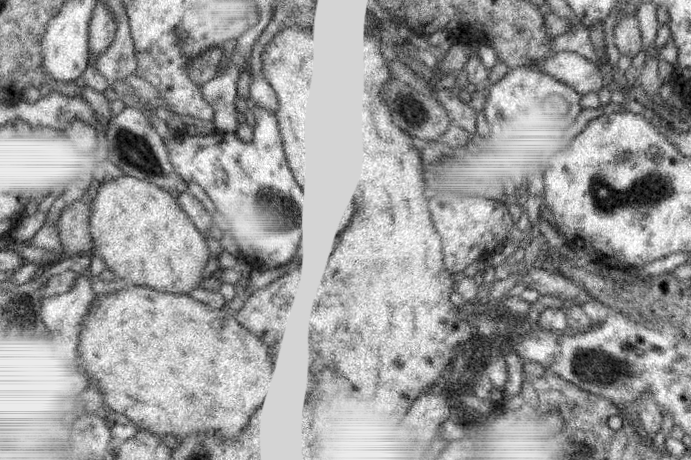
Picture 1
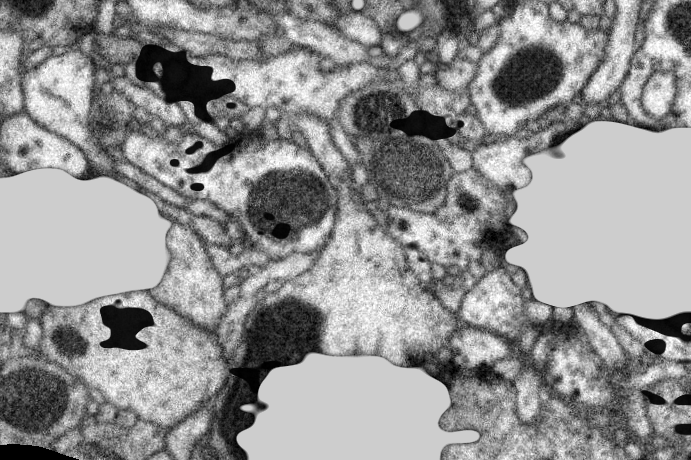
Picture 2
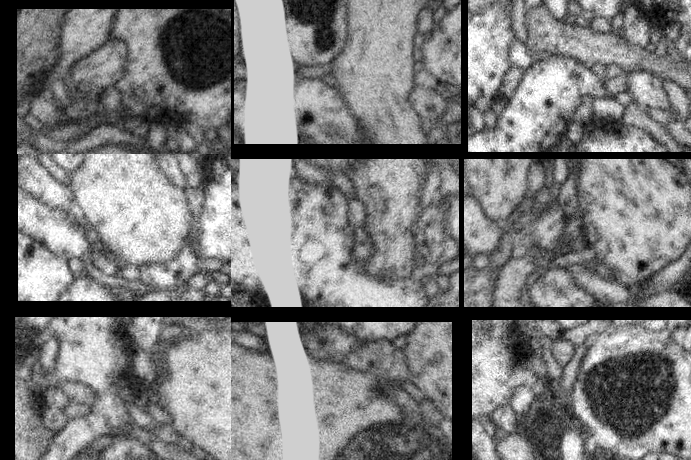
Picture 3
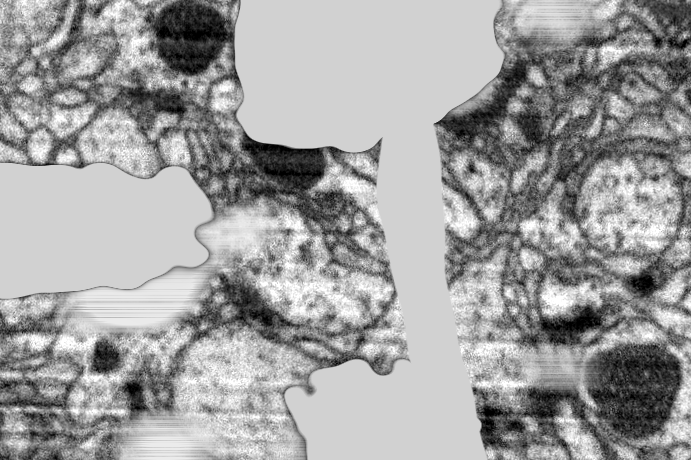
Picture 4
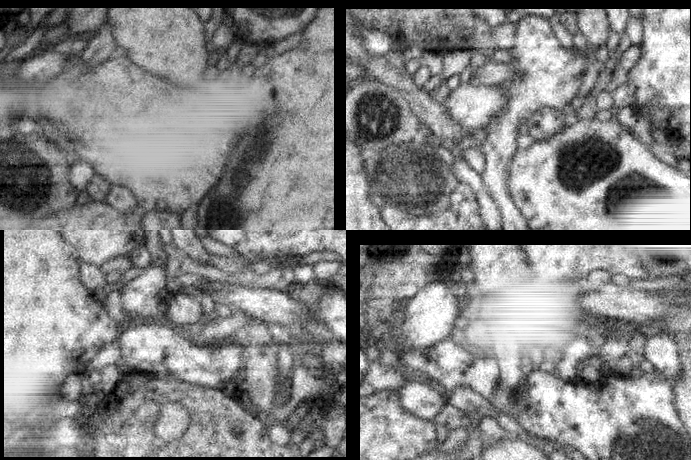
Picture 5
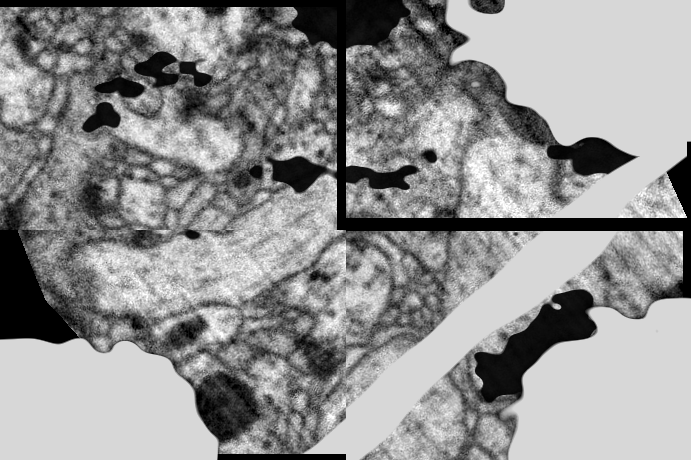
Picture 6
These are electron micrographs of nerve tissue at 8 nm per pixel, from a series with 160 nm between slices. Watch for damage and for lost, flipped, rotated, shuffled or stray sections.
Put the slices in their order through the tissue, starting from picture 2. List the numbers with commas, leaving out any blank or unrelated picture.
2, 5, 1, 6, 3, 4

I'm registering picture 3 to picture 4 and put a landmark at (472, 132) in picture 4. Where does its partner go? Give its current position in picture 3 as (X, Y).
(485, 126)

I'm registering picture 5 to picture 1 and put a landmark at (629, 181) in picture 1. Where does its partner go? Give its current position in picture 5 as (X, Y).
(608, 188)

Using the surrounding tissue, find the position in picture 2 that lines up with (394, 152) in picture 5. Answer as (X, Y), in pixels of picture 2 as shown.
(396, 144)

